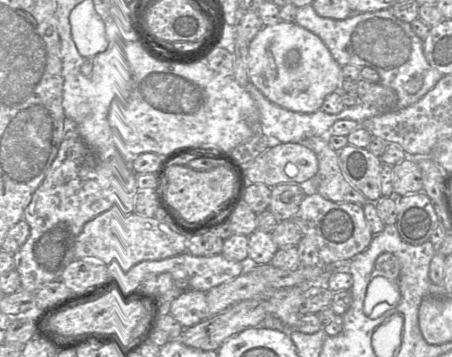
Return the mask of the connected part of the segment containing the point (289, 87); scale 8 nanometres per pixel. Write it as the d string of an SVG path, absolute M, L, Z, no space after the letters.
M294 22L265 25L257 33L248 47L247 74L268 100L298 113L320 110L324 99L342 82L342 68L324 42Z

